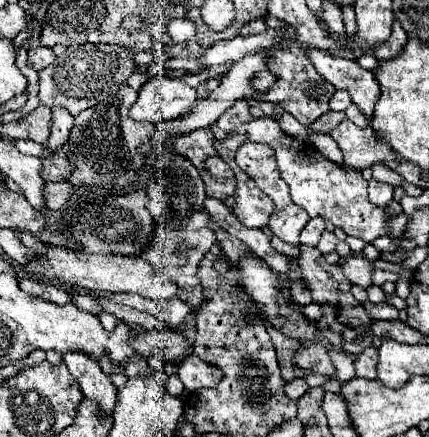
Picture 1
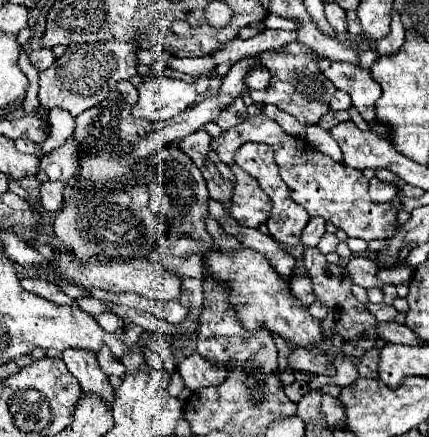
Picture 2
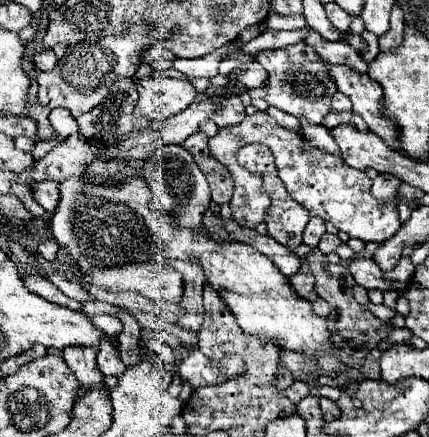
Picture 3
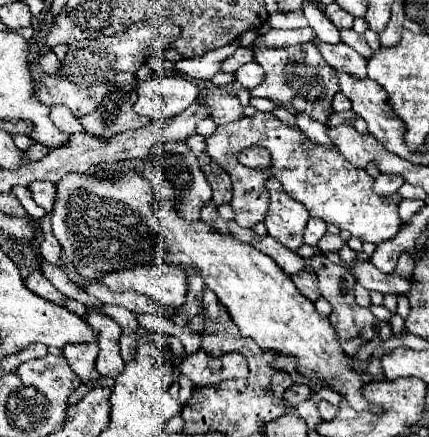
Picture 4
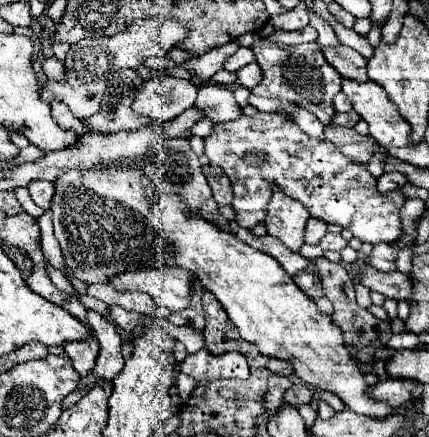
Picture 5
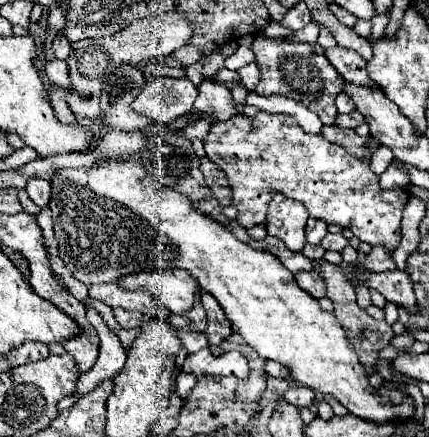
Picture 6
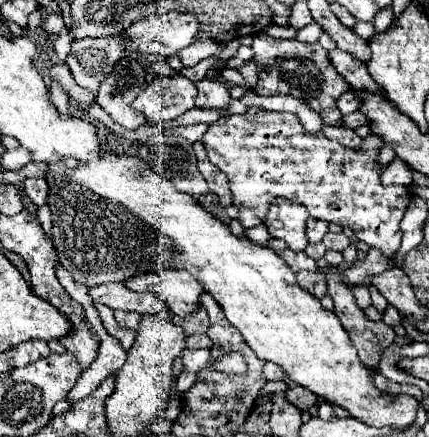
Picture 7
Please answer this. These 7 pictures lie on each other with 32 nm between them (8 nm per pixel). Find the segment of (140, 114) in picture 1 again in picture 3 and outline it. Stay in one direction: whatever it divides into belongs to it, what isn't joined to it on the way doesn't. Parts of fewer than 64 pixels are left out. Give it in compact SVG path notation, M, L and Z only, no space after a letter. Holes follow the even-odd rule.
M168 76L138 80L138 94L140 94L140 98L134 106L134 114L150 118L150 120L168 120L168 118L180 114L182 110L186 110L192 102L196 102L196 96L198 96L196 88L188 80L168 78Z

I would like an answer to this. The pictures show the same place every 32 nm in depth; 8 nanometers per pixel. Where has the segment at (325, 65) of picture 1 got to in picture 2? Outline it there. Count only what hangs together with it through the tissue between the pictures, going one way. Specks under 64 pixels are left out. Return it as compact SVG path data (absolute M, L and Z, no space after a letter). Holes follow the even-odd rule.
M318 56L318 64L320 64L320 72L324 72L324 76L328 76L338 90L350 94L352 106L362 114L368 126L384 138L390 136L384 124L380 122L376 124L376 100L382 94L382 88L372 80L370 72L348 62L330 62L320 56Z

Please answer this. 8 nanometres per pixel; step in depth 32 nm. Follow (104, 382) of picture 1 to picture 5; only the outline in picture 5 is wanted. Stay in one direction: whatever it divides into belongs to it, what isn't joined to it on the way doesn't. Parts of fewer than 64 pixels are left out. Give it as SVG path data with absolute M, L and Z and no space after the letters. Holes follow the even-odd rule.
M94 332L86 340L66 342L64 350L72 358L76 372L80 376L88 376L88 372L92 372L92 364L96 364L96 356L98 356L98 340Z

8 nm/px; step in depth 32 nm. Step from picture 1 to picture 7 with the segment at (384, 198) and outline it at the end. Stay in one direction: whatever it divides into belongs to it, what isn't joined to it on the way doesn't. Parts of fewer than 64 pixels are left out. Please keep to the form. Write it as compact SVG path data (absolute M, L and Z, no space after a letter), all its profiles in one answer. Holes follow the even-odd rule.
M398 156L384 168L382 172L382 184L384 186L392 186L392 184L402 184L402 186L410 186L412 184L412 168L400 160Z

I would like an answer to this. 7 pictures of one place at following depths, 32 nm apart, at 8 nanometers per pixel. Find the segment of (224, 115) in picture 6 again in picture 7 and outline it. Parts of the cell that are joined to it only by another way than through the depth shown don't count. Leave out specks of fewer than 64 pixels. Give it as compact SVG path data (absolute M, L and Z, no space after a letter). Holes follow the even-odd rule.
M204 76L200 82L196 82L198 96L196 96L196 106L198 108L224 108L230 100L228 88L224 82L218 82L212 76Z

